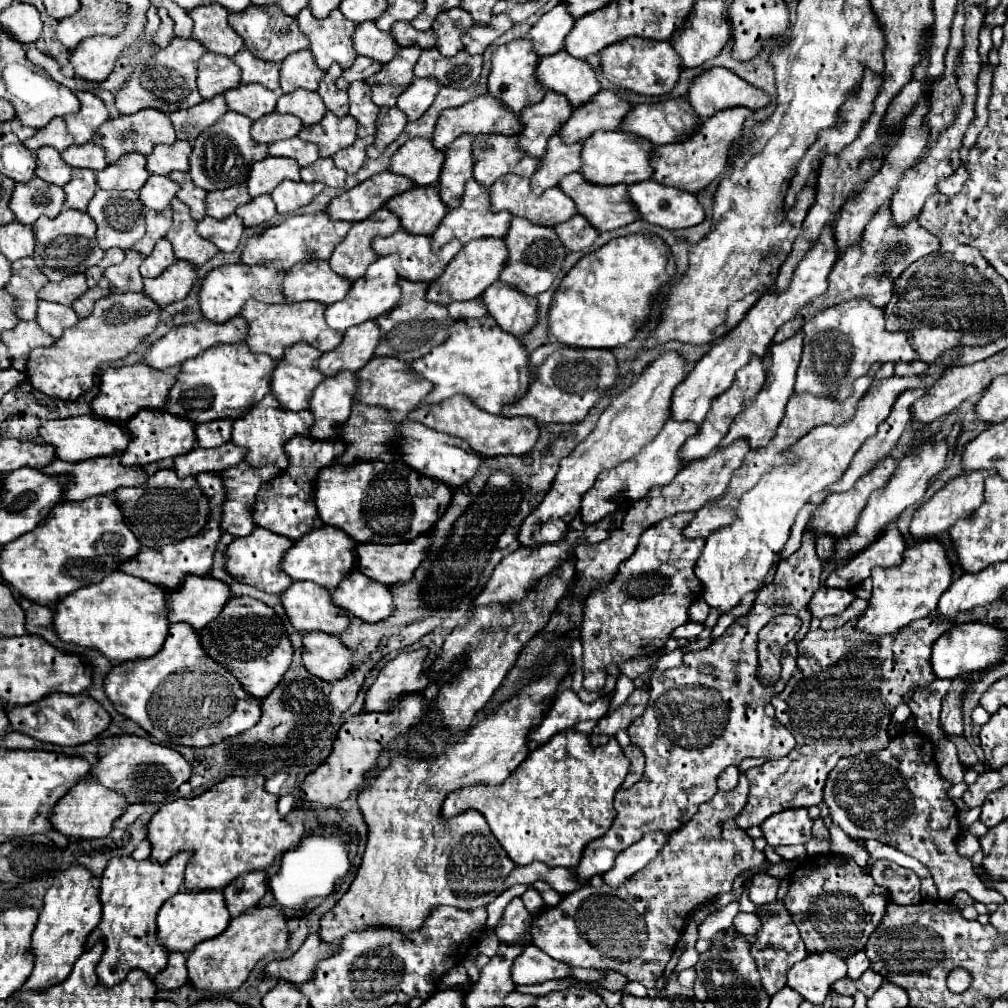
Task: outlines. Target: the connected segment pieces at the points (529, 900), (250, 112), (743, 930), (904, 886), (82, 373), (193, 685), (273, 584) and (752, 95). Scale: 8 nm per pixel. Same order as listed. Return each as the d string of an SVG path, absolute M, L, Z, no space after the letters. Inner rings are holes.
M529 888L523 896L523 902L525 902L525 908L529 910L529 912L535 912L535 910L539 910L541 906L543 906L543 900L541 900L541 896L533 890L533 888Z
M241 84L233 90L227 90L223 96L229 110L239 112L251 120L259 120L265 114L271 114L277 106L277 94L257 84Z
M739 912L739 914L735 916L735 920L733 920L733 928L739 930L739 934L747 934L747 936L755 934L755 932L759 930L759 926L761 926L761 920L759 920L757 914Z
M877 860L873 862L871 868L871 876L875 878L877 884L889 888L891 892L891 900L899 902L899 904L915 904L921 902L921 894L919 894L919 876L911 870L905 870L901 866L895 866L889 860ZM891 868L893 870L893 878L885 878L883 872Z
M109 294L95 302L93 312L67 328L49 348L35 348L27 356L27 382L35 390L63 400L75 400L93 388L95 372L105 362L115 362L137 348L157 328L161 308L145 294Z
M185 622L169 626L167 640L159 654L145 660L115 664L103 680L103 690L121 716L137 722L149 736L153 736L163 746L183 744L193 748L205 748L221 742L223 738L237 736L253 728L261 716L259 700L249 696L241 688L241 684L227 672L227 668L219 666L205 654L199 642L199 634Z
M255 528L249 536L245 538L235 538L227 550L225 550L225 568L235 576L235 580L249 584L257 590L269 592L269 594L281 594L283 590L287 590L287 586L291 586L291 578L287 578L287 574L279 568L279 562L283 558L283 554L293 546L293 542L285 536L273 534L265 528Z
M715 66L715 68L709 68L709 70L705 70L703 74L699 74L691 80L689 90L687 90L687 102L693 106L693 110L703 120L703 118L709 118L709 116L717 114L719 110L727 110L727 108L735 108L735 106L745 106L749 110L765 108L769 104L769 94L751 86L751 84L747 84L743 78L739 78L731 70Z

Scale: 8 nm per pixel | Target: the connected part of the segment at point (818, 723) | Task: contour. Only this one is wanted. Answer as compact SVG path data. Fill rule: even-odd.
M927 616L919 622L911 622L911 626L905 626L895 636L885 634L883 638L871 638L871 634L857 632L855 618L851 618L851 622L847 622L847 626L839 630L809 630L807 636L799 642L797 672L793 672L785 690L775 694L771 700L777 712L777 720L795 734L797 748L781 760L769 760L763 766L749 768L745 772L749 780L749 800L743 812L737 816L739 828L747 830L749 826L759 826L771 814L777 814L787 808L809 808L813 804L823 802L823 786L827 774L843 756L855 756L859 752L877 752L887 748L887 726L891 722L895 706L911 700L917 686L923 688L935 680L935 674L931 674L931 648L935 640L951 626L955 624L935 622L935 618Z

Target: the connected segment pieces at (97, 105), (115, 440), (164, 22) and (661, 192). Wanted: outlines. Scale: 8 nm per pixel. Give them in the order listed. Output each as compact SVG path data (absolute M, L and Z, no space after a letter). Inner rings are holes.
M77 92L77 98L81 102L81 110L77 114L65 116L65 122L69 134L75 138L75 144L85 144L93 138L95 130L109 120L109 112L103 100L91 92Z
M75 416L75 418L45 422L39 428L39 436L45 444L51 444L57 452L57 458L65 462L81 462L83 458L117 454L117 452L123 452L131 440L127 430L121 424L115 424L105 418L97 418L97 416Z
M159 8L157 14L159 14L159 18L161 18L161 24L159 24L159 30L155 32L153 40L155 40L157 46L167 46L169 40L175 36L175 34L173 34L173 22L171 22L171 18L167 18L167 16L169 16L167 10Z
M635 182L627 194L639 210L641 220L665 230L683 230L703 222L705 212L693 194L659 186L659 182Z

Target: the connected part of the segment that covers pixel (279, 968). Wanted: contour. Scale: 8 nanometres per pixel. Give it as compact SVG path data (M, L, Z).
M309 934L307 940L303 942L303 946L291 958L273 960L267 964L265 970L267 970L267 974L283 978L287 982L303 984L313 976L317 962L323 958L329 958L333 952L335 950L329 944L325 944L319 938L319 934Z

